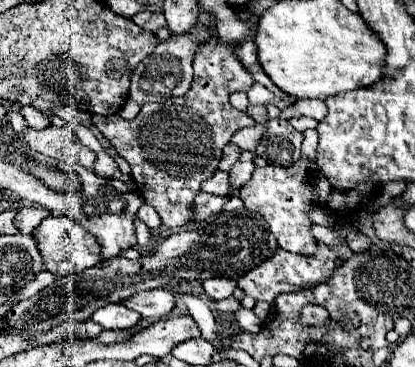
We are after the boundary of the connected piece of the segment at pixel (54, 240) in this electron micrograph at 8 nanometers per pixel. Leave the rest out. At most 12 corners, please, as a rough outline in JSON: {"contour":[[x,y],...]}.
{"contour":[[66,215],[32,233],[44,265],[62,277],[94,267],[98,241]]}

